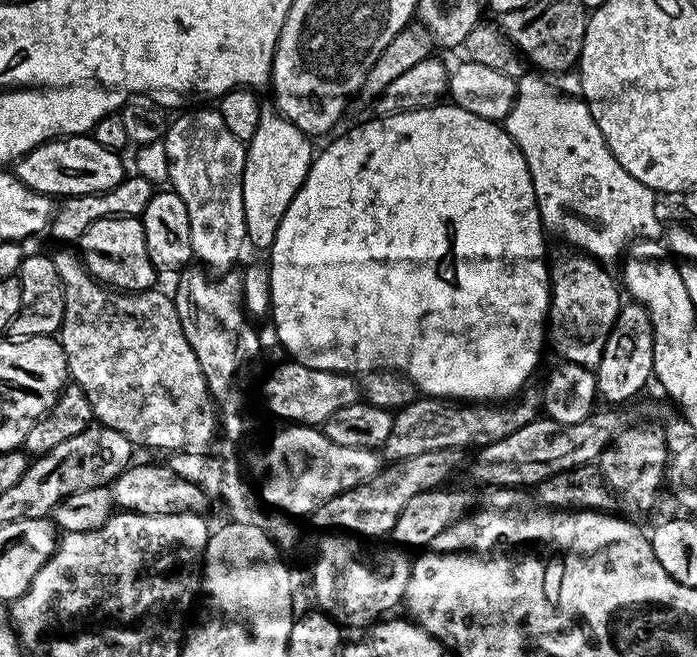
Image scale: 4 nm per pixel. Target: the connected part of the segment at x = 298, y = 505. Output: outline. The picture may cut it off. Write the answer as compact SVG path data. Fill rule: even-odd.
M288 422L269 438L265 448L258 449L249 458L248 468L254 487L260 493L260 499L271 509L286 512L293 518L308 518L336 495L370 482L382 469L382 456L379 451L370 448L338 446L338 442L330 442L330 438L326 438L326 434L319 427Z

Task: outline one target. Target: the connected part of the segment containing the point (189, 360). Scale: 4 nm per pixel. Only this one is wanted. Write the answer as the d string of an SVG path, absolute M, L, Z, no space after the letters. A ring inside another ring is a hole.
M72 250L51 253L58 278L62 278L66 310L58 339L66 354L68 374L71 383L86 390L86 398L92 407L93 417L99 423L126 434L133 446L144 448L168 448L167 450L204 450L208 443L218 436L218 413L216 401L212 399L186 342L182 322L178 318L175 299L164 292L121 292L113 290L95 280L87 272L77 253Z

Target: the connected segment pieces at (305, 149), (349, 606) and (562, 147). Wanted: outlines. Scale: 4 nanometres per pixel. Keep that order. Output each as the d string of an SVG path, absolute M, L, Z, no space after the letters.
M265 107L260 113L260 122L245 154L242 199L247 243L267 251L271 249L290 202L294 202L294 194L298 194L306 178L308 167L314 159L314 147L313 141L302 130L298 130L294 122L277 112L275 107Z
M324 534L320 549L316 552L316 565L312 568L312 592L316 595L315 607L337 624L353 624L360 628L371 626L377 620L387 617L395 604L404 599L406 582L410 578L412 560L403 547L383 548L380 542L364 542L360 550L371 558L360 560L349 547L353 537L348 534Z
M539 70L529 71L516 81L516 97L502 121L510 138L522 150L530 178L534 182L536 205L545 229L565 240L565 245L585 252L601 262L616 260L631 240L661 239L660 216L656 213L657 193L647 188L638 178L626 174L626 170L614 158L606 146L602 130L594 122L588 103L580 97L580 77L569 70L549 74Z

